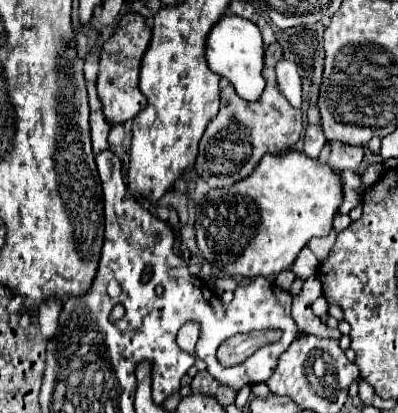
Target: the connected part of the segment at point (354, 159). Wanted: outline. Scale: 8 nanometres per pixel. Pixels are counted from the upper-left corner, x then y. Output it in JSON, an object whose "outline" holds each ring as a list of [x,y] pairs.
{"outline":[[[332,141],[330,143],[330,167],[334,171],[356,171],[358,165],[362,163],[364,157],[364,147],[354,147],[354,145],[346,145],[346,143],[338,143]]]}

